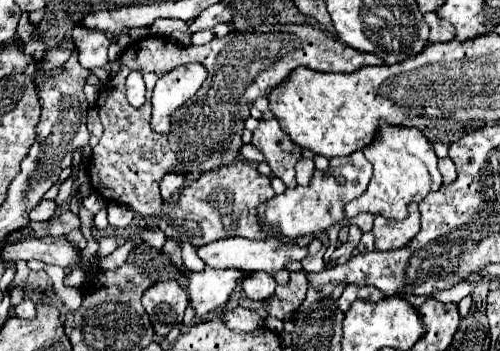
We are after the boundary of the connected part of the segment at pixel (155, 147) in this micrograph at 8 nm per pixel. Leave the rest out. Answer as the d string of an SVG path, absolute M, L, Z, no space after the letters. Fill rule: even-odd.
M276 24L276 30L268 34L230 32L224 38L214 36L210 44L188 48L180 48L164 36L142 38L120 54L120 64L118 74L100 88L96 102L104 134L92 148L90 184L106 200L126 204L142 216L154 216L162 212L160 178L166 172L192 174L232 164L242 148L244 120L250 116L252 102L260 96L268 96L268 92L286 80L294 68L306 66L316 72L354 72L362 66L384 62L378 56L348 48L348 44L326 36L312 26ZM184 62L206 62L208 78L194 100L174 112L170 134L160 136L150 130L150 96L156 84L156 72L170 72L176 64ZM132 70L144 74L146 104L142 108L132 108L126 100L124 82Z

